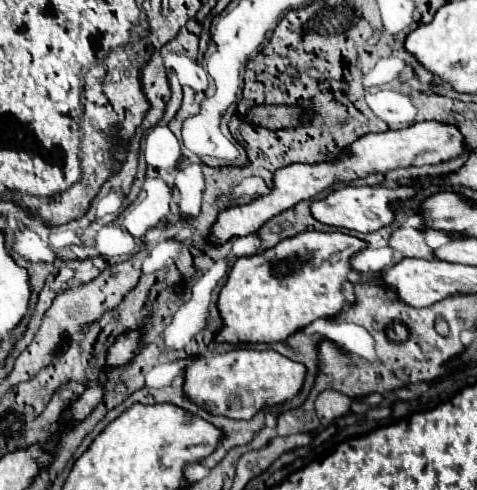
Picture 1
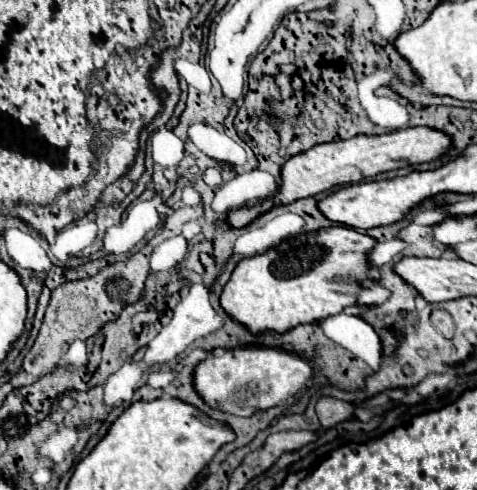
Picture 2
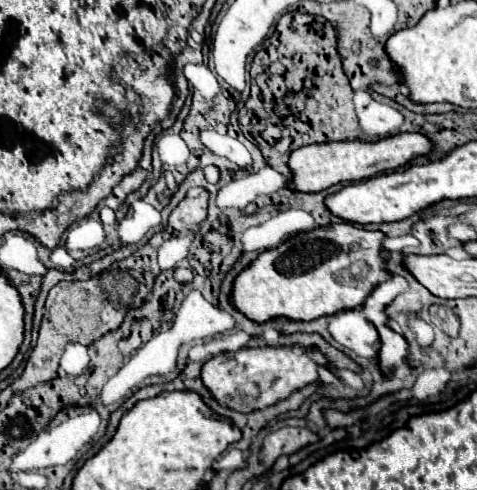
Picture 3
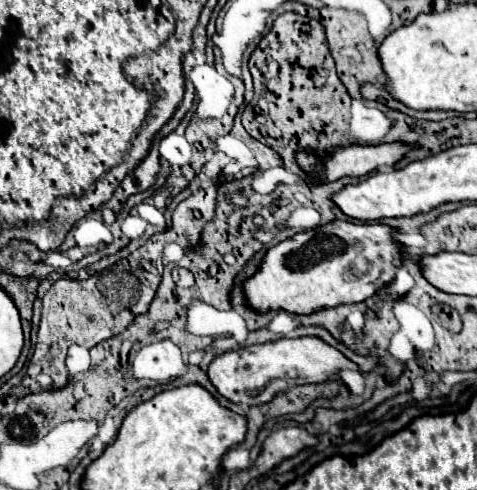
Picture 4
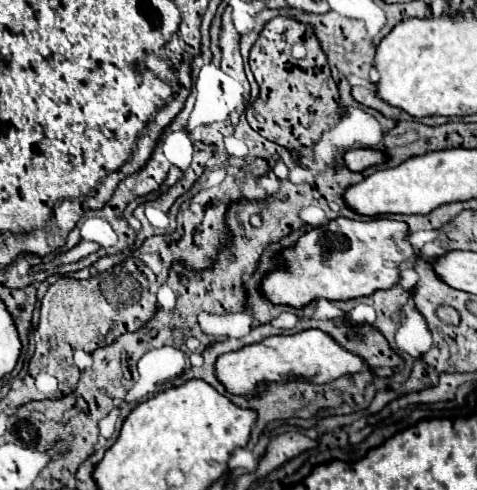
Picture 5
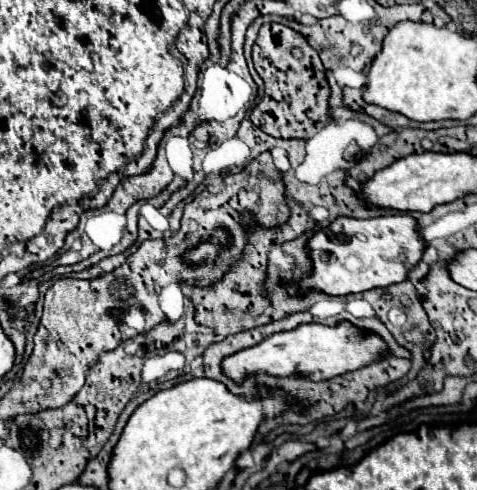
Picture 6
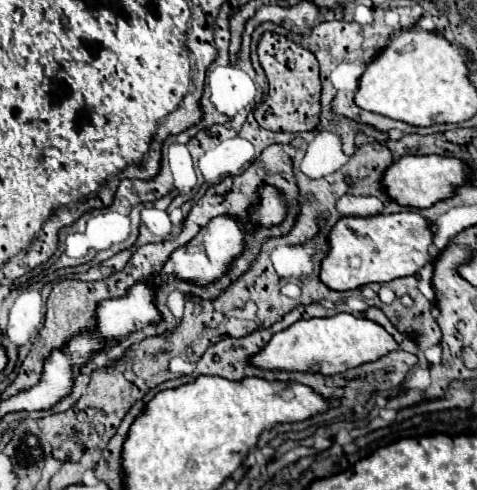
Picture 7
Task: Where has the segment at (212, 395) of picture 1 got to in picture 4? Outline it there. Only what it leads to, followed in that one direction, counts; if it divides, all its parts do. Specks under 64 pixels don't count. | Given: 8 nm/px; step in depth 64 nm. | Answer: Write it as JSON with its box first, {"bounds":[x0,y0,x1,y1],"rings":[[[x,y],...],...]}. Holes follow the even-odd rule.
{"bounds":[208,338,356,406],"rings":[[[282,338],[278,342],[256,344],[238,348],[232,352],[218,354],[208,366],[208,378],[218,390],[232,404],[246,404],[246,406],[260,406],[272,400],[276,392],[284,392],[290,384],[316,384],[338,378],[338,370],[356,370],[356,364],[344,358],[338,350],[324,344],[320,338]]]}

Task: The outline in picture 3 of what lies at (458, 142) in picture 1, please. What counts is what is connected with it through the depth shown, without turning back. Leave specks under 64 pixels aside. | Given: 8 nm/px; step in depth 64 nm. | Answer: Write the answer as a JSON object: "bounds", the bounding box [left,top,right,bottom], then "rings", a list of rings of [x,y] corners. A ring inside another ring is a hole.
{"bounds":[288,132,432,194],"rings":[[[402,132],[396,136],[380,138],[376,142],[344,140],[344,142],[324,142],[324,144],[302,146],[290,154],[288,188],[294,192],[306,192],[306,194],[320,192],[340,182],[358,182],[382,172],[398,170],[400,166],[414,160],[416,156],[428,156],[428,152],[432,152],[432,144],[428,144],[428,136],[420,136],[420,132]]]}

